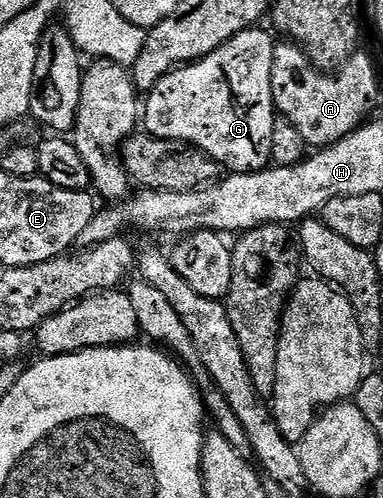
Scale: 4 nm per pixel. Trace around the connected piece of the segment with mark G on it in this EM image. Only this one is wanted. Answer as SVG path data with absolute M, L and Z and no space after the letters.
M261 29L241 31L212 54L169 71L152 90L146 91L145 105L141 110L142 129L155 138L188 142L190 146L203 150L220 167L237 174L264 169L272 161L273 132L277 119L271 87L273 52L277 42Z

